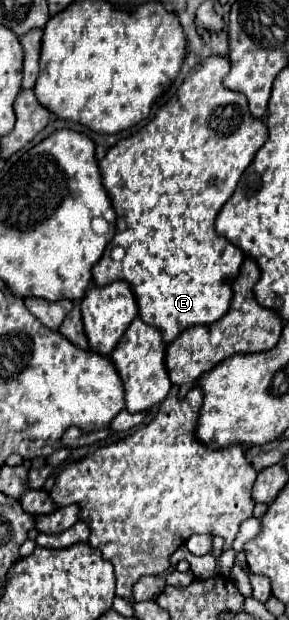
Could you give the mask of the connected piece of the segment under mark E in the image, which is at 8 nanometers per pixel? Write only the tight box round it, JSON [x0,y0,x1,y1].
[91,56,267,344]

